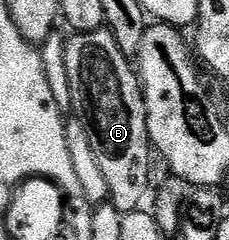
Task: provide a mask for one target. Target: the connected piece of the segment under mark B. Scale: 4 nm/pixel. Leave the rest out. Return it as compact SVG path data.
M102 28L74 33L66 41L67 79L70 81L72 113L87 130L87 140L91 140L91 152L95 152L95 160L99 160L99 168L107 179L109 189L108 201L122 215L129 214L142 205L145 189L149 186L149 154L151 143L147 132L147 112L145 97L141 94L141 83L134 63L115 44L115 36Z

